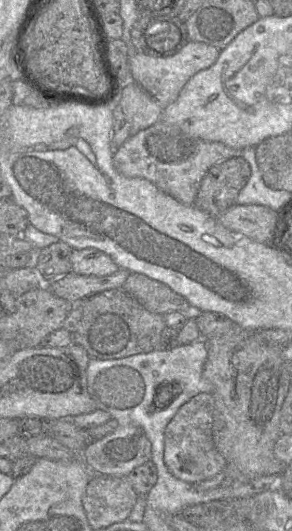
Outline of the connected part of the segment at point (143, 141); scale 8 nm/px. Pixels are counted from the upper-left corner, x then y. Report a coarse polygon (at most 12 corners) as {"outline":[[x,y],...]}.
{"outline":[[160,120],[115,147],[122,175],[193,205],[207,171],[241,156]]}

